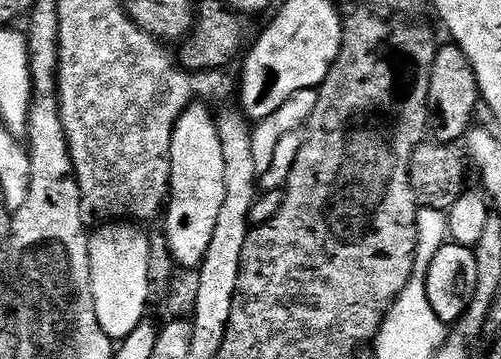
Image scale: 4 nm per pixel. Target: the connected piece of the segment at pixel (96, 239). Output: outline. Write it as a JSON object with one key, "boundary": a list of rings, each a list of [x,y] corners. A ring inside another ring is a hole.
{"boundary":[[[102,226],[99,232],[91,231],[90,285],[96,306],[98,325],[104,334],[115,342],[121,342],[140,326],[150,304],[148,286],[148,253],[150,242],[147,233],[138,226]]]}

